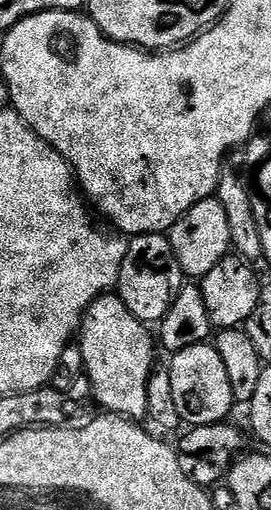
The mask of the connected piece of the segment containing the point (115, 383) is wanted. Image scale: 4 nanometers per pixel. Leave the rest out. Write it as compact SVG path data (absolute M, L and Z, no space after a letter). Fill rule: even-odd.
M116 295L96 297L81 316L79 346L83 373L89 376L93 397L106 414L130 419L141 419L147 414L147 379L155 368L155 337L145 329L148 329L146 322L135 319L123 299Z

